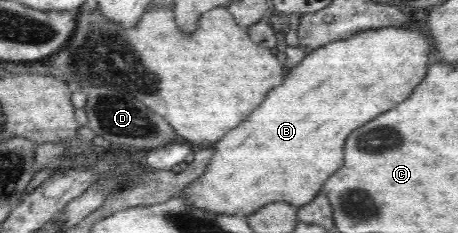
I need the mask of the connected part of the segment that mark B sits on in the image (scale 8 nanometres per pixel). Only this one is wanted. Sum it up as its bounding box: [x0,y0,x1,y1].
[181,27,432,217]

